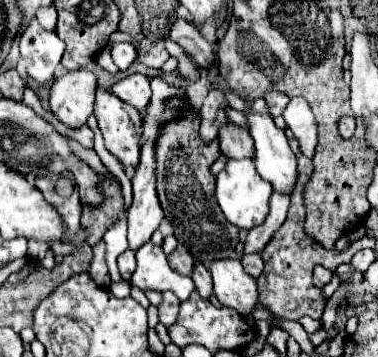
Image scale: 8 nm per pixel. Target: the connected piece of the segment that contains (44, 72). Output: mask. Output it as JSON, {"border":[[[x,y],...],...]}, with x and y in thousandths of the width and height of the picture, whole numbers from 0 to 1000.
{"border":[[[90,50],[53,101],[53,157],[74,179],[74,207],[101,235],[143,224],[143,202],[164,168],[169,118],[148,90],[116,84]]]}

